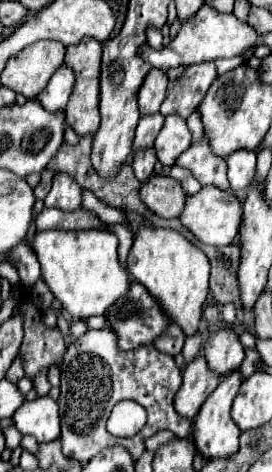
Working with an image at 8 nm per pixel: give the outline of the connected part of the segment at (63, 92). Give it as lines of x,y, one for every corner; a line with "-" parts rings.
61,64
61,68
51,76
47,88
37,96
37,100
49,112
63,110
67,106
73,86
75,86
75,72
71,72
71,68
67,68
67,64

